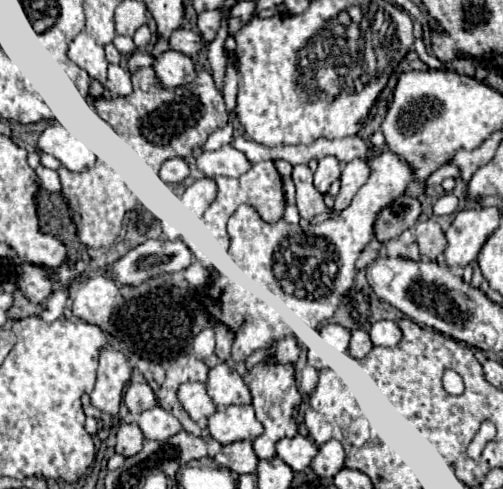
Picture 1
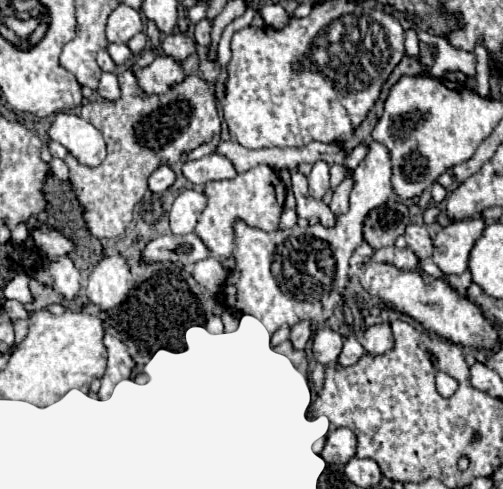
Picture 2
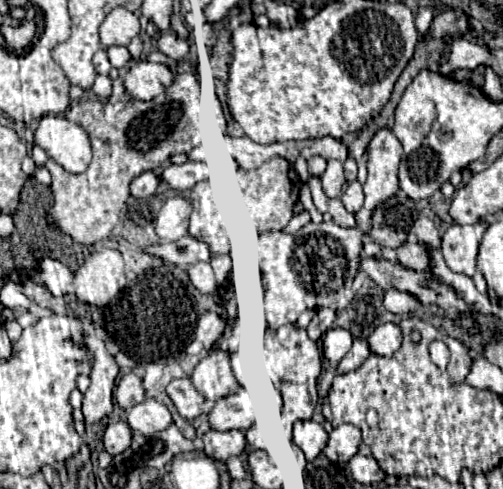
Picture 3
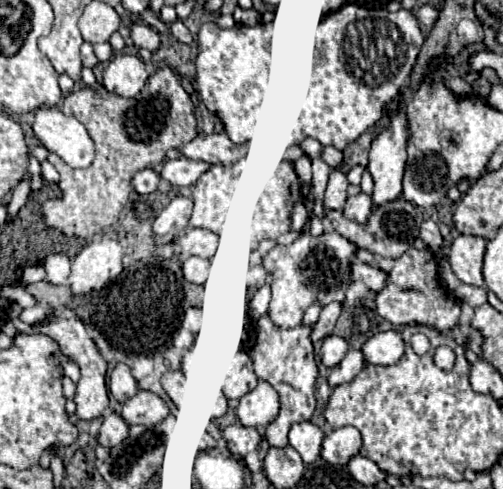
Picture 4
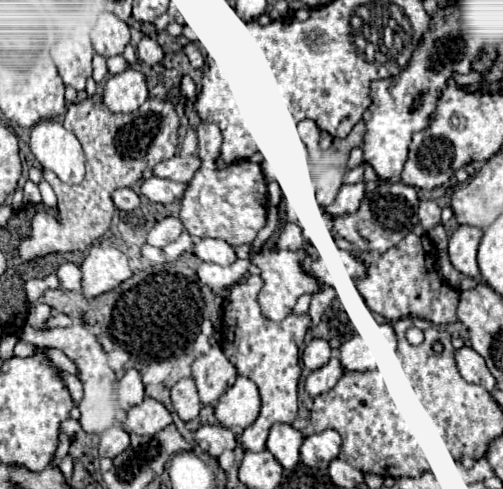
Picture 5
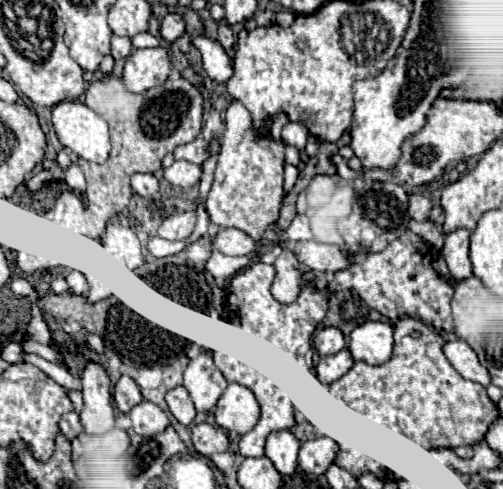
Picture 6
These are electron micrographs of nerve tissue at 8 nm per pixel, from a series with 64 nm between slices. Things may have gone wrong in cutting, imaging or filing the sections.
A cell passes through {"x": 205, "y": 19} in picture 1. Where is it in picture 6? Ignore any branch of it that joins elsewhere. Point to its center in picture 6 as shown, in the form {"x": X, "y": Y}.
{"x": 226, "y": 38}

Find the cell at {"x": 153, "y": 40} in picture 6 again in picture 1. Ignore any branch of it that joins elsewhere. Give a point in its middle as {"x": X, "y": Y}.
{"x": 125, "y": 45}

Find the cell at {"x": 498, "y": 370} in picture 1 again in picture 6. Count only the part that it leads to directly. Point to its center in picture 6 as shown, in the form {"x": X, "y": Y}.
{"x": 465, "y": 360}

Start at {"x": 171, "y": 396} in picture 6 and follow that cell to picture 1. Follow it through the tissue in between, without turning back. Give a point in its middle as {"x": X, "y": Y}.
{"x": 194, "y": 397}

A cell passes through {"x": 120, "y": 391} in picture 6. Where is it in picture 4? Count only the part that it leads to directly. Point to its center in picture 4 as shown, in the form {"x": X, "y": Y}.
{"x": 122, "y": 384}

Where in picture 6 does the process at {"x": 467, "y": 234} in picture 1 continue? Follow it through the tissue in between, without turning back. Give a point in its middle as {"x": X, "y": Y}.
{"x": 455, "y": 250}

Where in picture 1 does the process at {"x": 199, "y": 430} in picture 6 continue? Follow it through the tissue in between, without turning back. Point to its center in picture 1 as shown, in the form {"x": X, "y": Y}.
{"x": 239, "y": 457}

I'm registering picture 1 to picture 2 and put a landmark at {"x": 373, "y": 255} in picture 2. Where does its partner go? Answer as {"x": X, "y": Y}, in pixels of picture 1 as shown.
{"x": 377, "y": 252}

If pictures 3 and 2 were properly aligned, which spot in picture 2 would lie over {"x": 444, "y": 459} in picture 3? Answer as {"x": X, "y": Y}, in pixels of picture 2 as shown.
{"x": 441, "y": 460}

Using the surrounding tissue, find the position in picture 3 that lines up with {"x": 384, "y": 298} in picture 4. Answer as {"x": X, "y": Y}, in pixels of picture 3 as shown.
{"x": 383, "y": 290}

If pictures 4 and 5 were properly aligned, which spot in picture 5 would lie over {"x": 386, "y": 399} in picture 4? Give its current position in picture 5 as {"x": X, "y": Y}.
{"x": 367, "y": 403}

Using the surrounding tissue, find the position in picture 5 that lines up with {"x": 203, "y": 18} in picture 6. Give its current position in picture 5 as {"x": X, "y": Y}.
{"x": 176, "y": 44}

